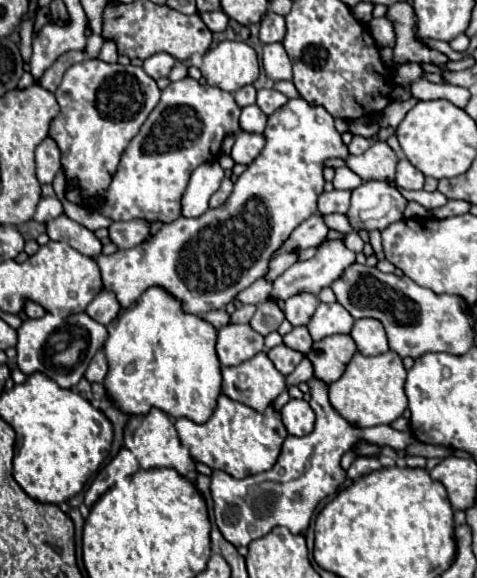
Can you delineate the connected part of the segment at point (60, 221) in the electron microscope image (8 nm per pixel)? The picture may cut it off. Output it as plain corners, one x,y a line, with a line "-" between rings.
65,213
47,221
47,235
51,241
63,241
67,245
71,245
73,249
77,249
79,253
97,259
101,255
101,241
95,237
93,231
89,231
87,227
75,223
73,219
69,219

